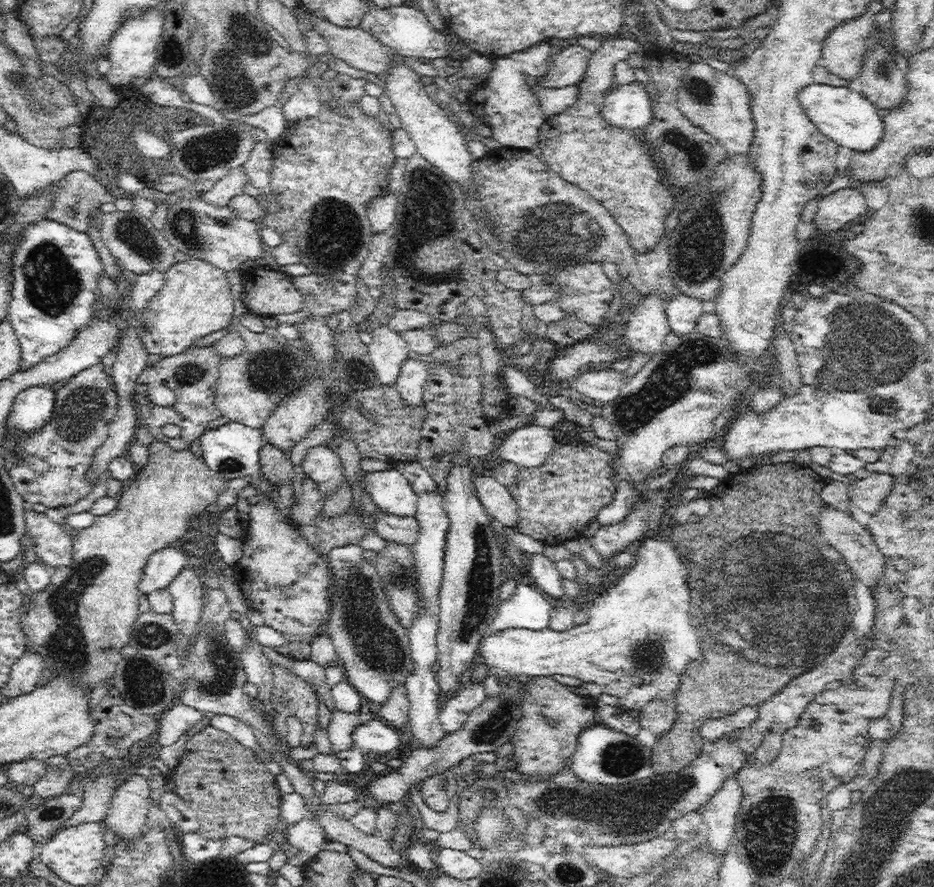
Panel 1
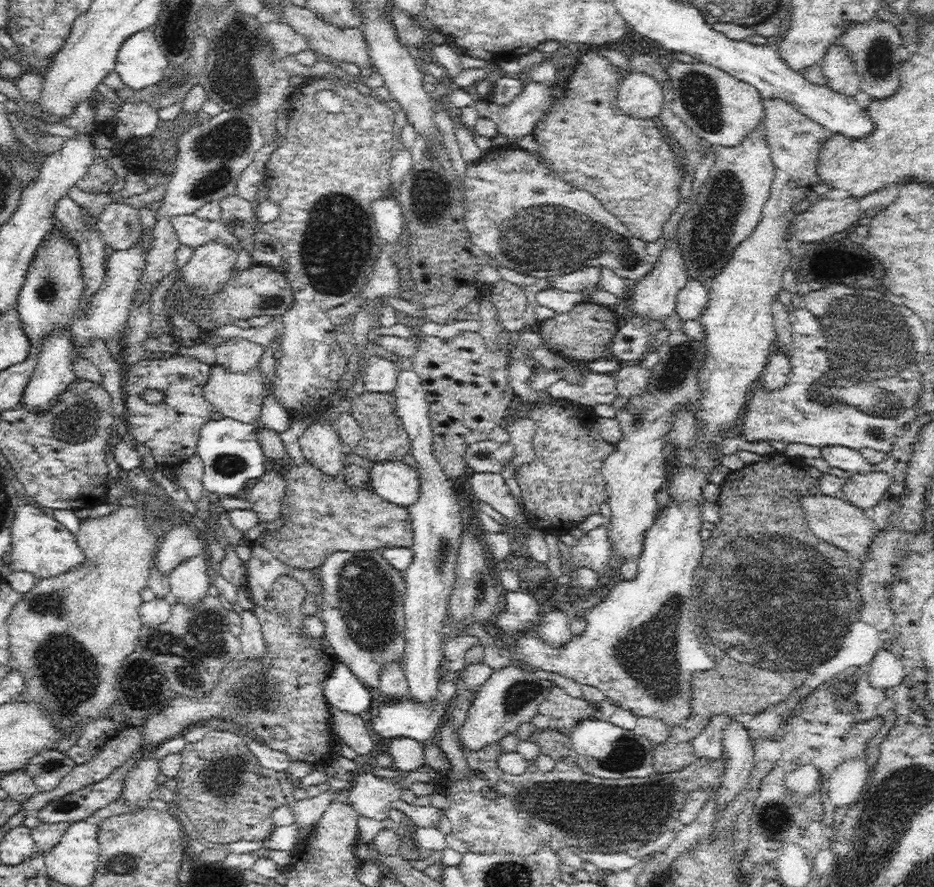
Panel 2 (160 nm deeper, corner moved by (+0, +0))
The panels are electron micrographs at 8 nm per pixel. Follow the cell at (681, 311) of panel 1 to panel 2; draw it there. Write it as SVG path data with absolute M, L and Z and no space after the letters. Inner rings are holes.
M688 279L688 283L677 294L676 314L678 318L682 319L682 322L697 319L705 309L708 293L708 285L700 280Z

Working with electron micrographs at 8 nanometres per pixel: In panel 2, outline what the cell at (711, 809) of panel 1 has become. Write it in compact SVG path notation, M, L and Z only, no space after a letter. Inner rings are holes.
M730 721L723 730L722 737L725 771L719 788L715 789L715 800L719 810L724 810L734 802L745 789L751 776L751 770L757 760L752 739L744 727L744 723Z

